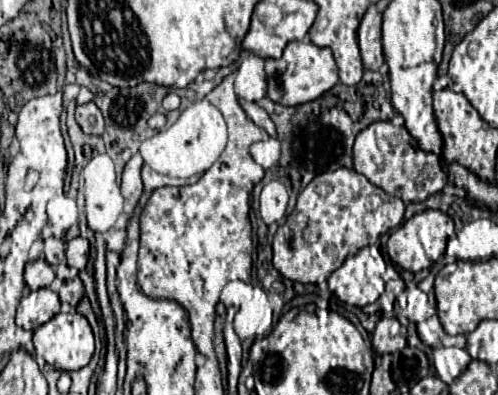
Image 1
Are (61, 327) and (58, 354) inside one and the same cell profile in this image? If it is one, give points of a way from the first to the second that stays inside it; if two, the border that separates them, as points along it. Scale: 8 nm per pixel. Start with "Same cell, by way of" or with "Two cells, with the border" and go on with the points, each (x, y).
Same cell, by way of (66, 341)

